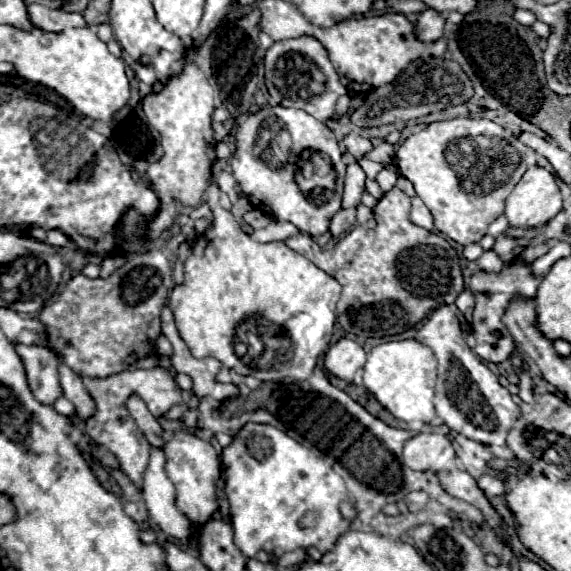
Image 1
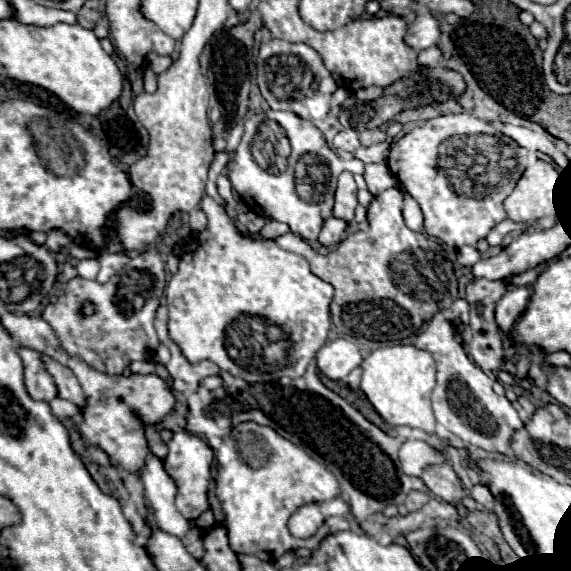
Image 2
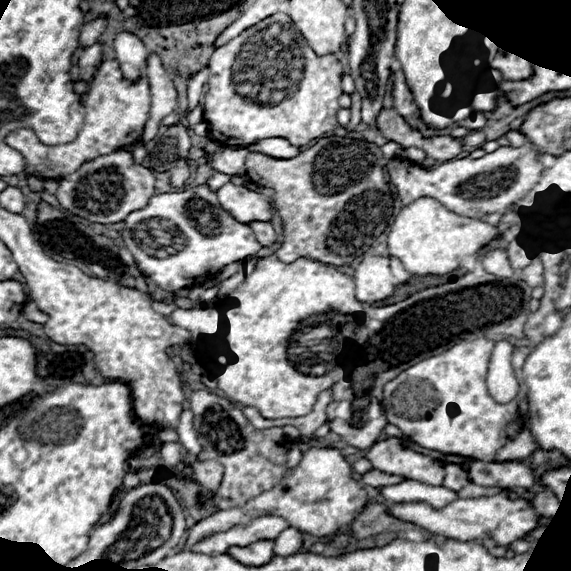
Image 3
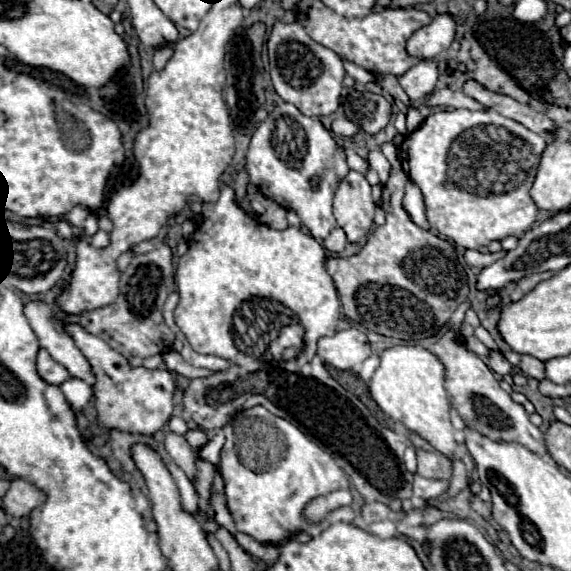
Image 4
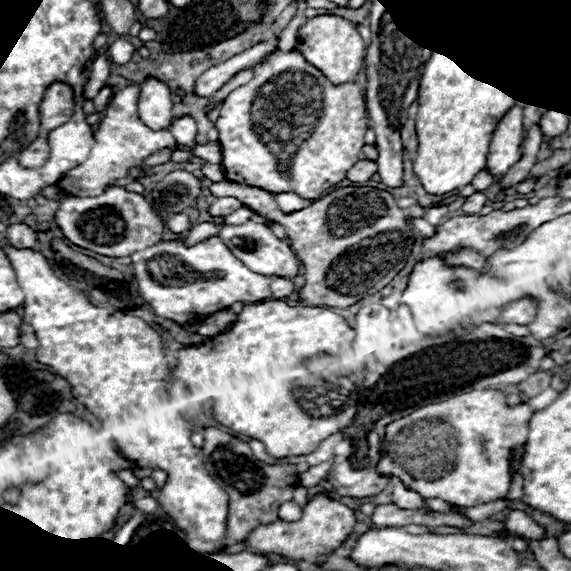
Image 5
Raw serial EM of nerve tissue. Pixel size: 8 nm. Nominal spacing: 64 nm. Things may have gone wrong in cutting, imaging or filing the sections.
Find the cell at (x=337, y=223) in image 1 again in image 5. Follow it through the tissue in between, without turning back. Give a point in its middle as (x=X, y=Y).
(x=283, y=288)

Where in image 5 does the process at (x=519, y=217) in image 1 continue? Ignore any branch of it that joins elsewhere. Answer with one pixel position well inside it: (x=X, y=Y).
(x=332, y=44)

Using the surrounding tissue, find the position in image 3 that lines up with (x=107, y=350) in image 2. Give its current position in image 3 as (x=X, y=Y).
(x=258, y=473)

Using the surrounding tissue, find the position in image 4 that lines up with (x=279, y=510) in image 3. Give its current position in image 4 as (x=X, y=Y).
(x=104, y=369)

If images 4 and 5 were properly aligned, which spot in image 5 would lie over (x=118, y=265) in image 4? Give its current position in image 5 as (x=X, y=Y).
(x=198, y=472)

